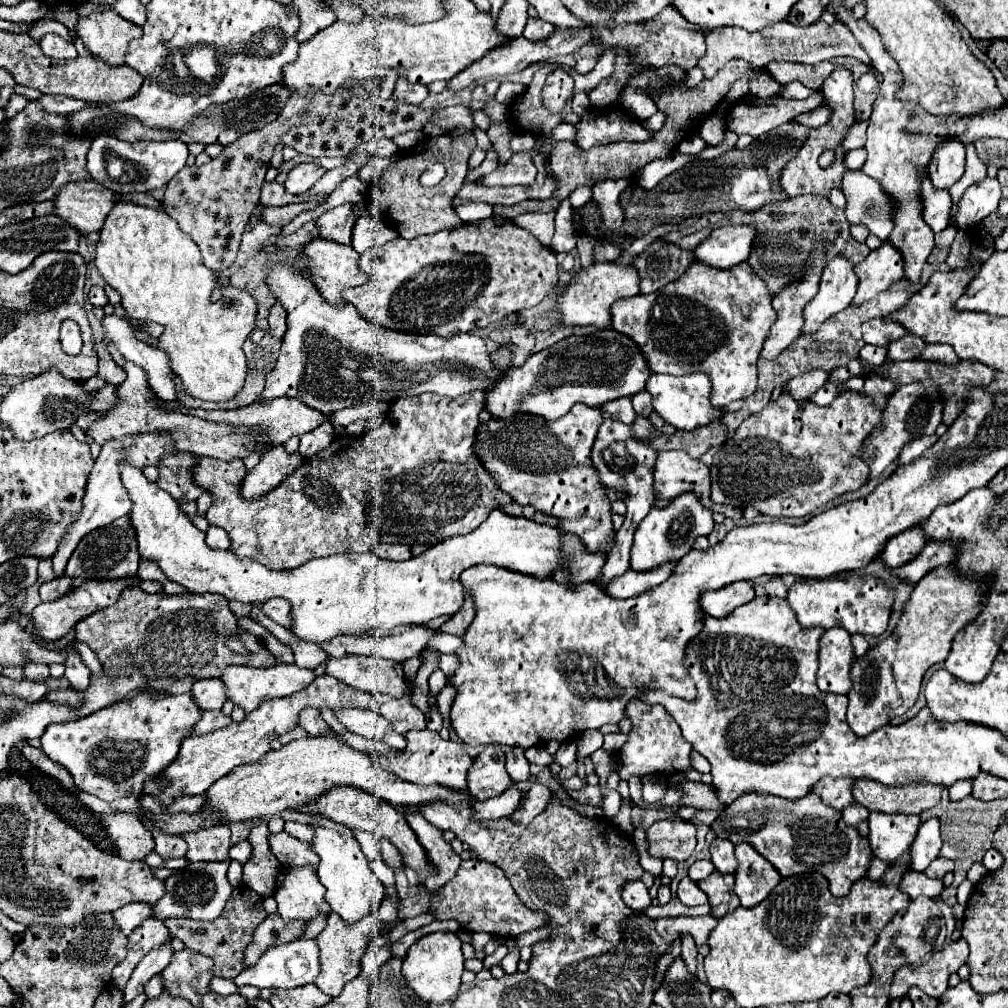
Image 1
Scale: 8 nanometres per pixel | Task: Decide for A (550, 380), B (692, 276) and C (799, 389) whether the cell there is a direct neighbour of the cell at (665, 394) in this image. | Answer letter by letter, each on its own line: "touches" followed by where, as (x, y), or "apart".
A: touches (647, 381)
B: touches (691, 373)
C: apart

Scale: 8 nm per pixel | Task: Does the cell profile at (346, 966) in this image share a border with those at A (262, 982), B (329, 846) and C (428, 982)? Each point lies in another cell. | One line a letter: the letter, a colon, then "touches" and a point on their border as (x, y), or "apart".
A: touches (320, 959)
B: touches (347, 921)
C: apart

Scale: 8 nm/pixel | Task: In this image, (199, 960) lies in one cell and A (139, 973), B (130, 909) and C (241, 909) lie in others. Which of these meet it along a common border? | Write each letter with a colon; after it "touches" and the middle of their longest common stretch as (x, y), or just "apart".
A: touches (169, 963)
B: apart
C: touches (204, 955)

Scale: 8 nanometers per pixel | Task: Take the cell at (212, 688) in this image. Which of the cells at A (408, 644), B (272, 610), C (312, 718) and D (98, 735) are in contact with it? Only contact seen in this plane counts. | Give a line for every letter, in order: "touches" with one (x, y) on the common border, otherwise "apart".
A: apart
B: apart
C: apart
D: touches (196, 701)

